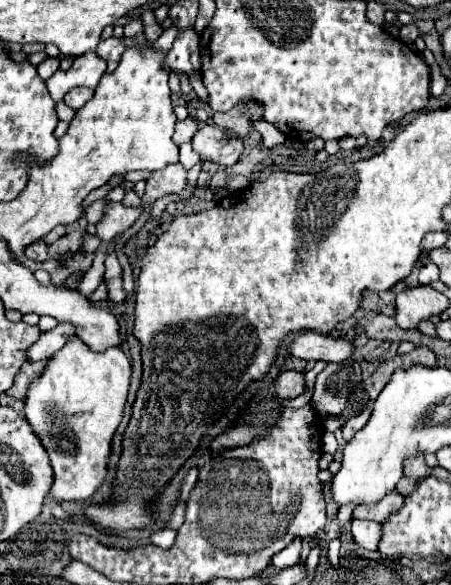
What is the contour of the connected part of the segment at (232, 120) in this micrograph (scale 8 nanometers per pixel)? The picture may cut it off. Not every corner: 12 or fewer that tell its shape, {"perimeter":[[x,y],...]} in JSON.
{"perimeter":[[241,103],[213,115],[217,127],[247,137],[253,121],[263,119],[263,105]]}

